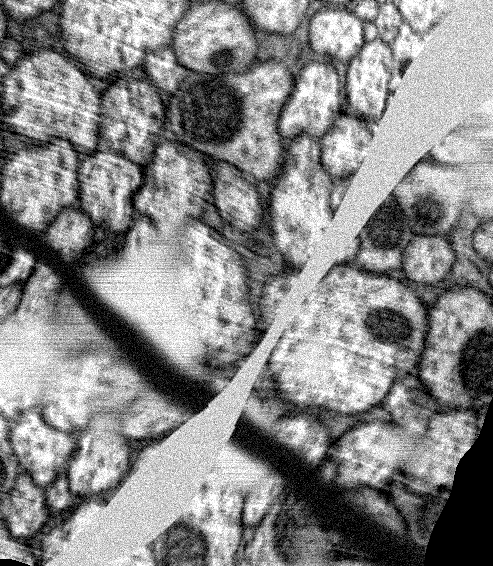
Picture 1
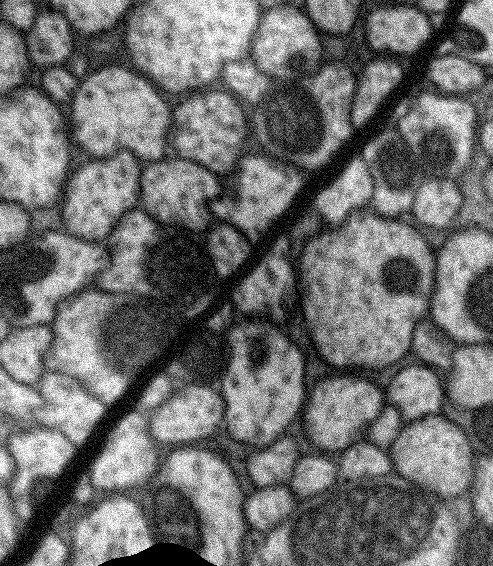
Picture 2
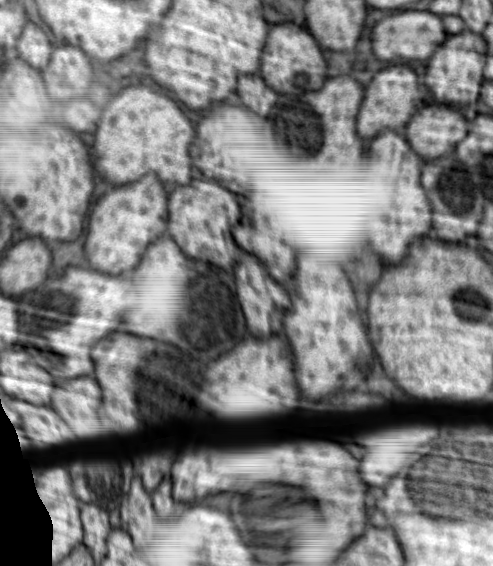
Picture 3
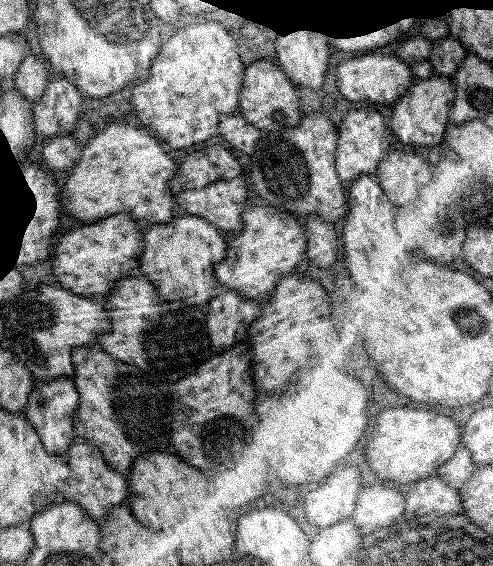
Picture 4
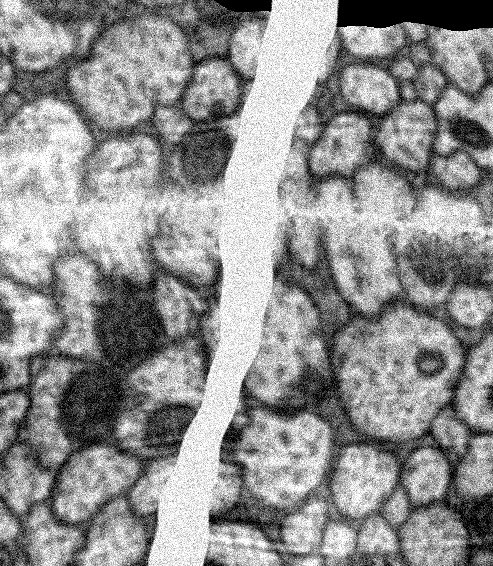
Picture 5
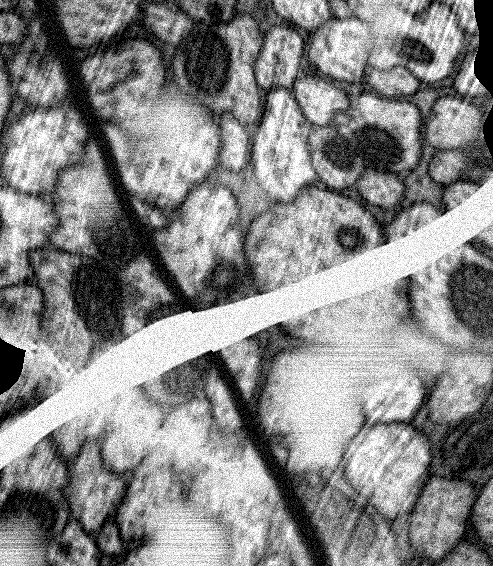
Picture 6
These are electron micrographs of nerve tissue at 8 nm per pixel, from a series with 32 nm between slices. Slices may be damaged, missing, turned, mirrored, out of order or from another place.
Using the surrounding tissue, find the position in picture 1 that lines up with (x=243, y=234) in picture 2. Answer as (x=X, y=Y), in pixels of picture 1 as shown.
(x=155, y=227)

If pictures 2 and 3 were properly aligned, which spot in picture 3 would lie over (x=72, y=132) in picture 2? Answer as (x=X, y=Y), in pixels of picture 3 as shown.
(x=96, y=160)

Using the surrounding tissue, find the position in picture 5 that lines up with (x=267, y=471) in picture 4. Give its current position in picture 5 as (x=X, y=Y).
(x=242, y=488)

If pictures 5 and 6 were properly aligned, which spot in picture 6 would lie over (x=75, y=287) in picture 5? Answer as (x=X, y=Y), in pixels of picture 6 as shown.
(x=76, y=192)

